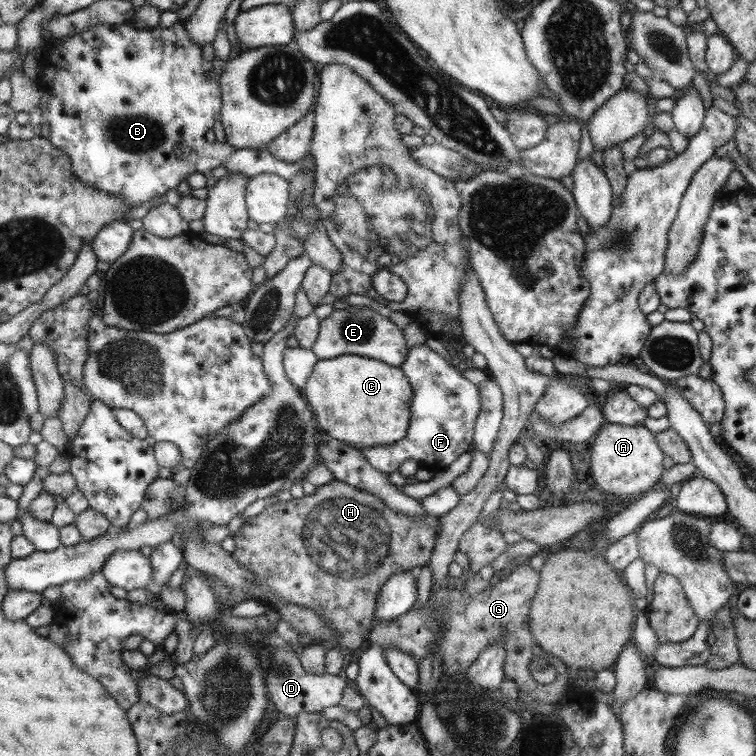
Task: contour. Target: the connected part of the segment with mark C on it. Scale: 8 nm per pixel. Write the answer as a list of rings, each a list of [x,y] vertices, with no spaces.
[[[347,353],[341,357],[321,359],[314,365],[302,396],[310,405],[314,419],[319,420],[317,428],[325,430],[325,434],[329,434],[331,438],[349,444],[349,447],[353,449],[385,448],[394,445],[406,436],[410,418],[409,405],[413,393],[407,377],[399,367]]]

